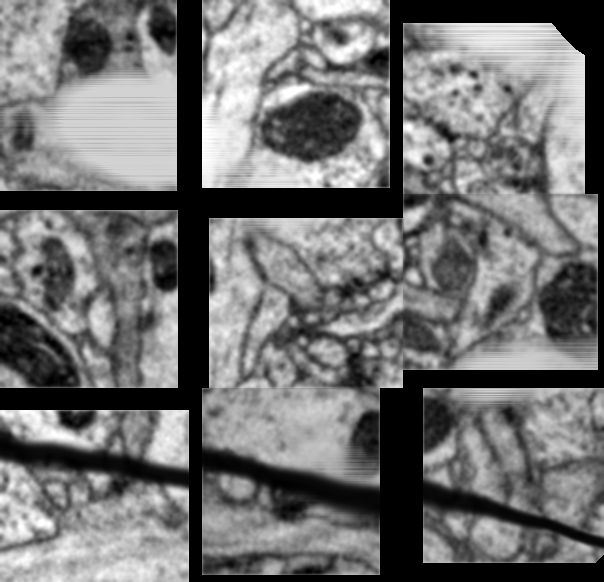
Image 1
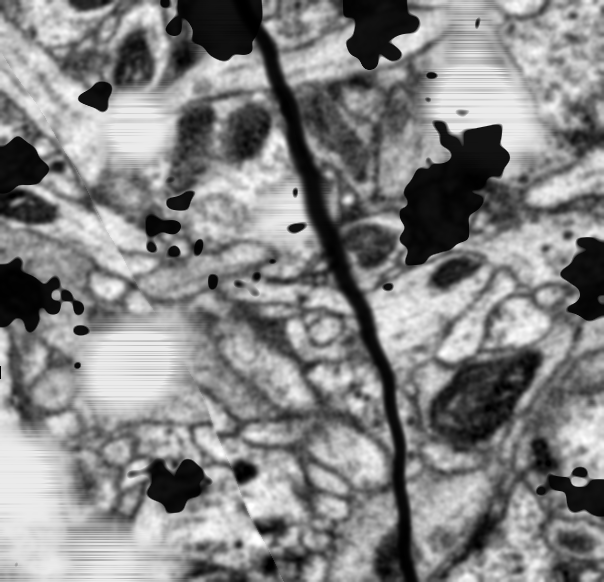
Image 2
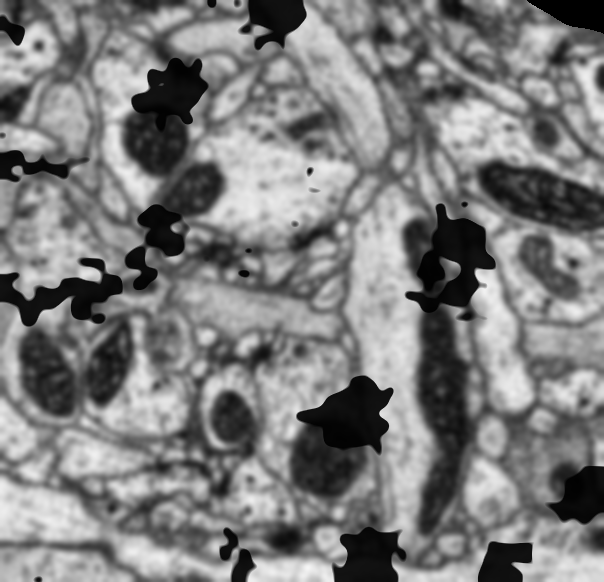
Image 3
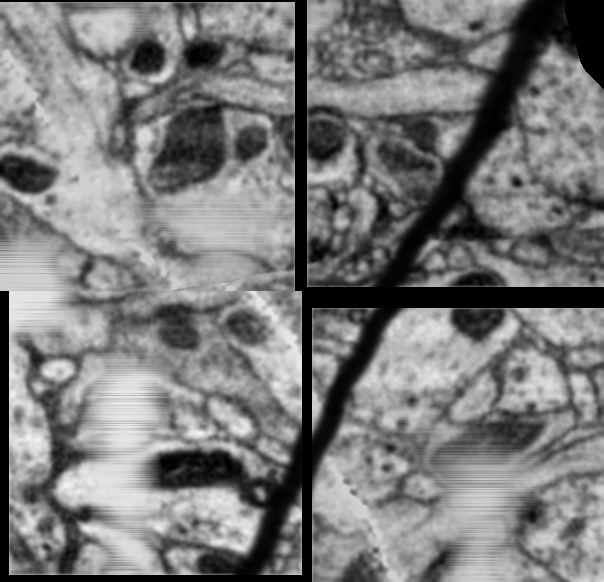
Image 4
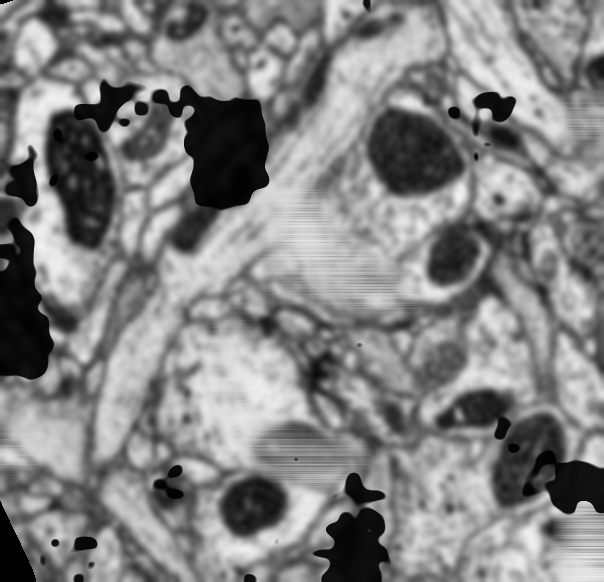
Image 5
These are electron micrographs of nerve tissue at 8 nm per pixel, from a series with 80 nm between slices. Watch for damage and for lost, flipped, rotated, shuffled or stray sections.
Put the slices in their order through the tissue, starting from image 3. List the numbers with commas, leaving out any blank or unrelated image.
3, 5, 1, 4, 2

